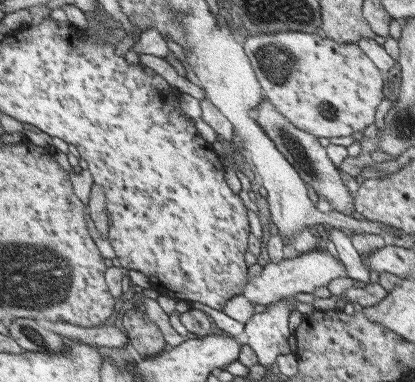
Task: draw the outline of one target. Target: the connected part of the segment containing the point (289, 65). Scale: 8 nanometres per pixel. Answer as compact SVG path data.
M277 32L252 36L243 42L243 48L252 61L260 85L266 91L267 100L298 128L323 141L338 136L348 136L362 131L374 122L374 108L382 100L382 78L376 66L354 44L343 44L328 38L320 38L316 32Z

